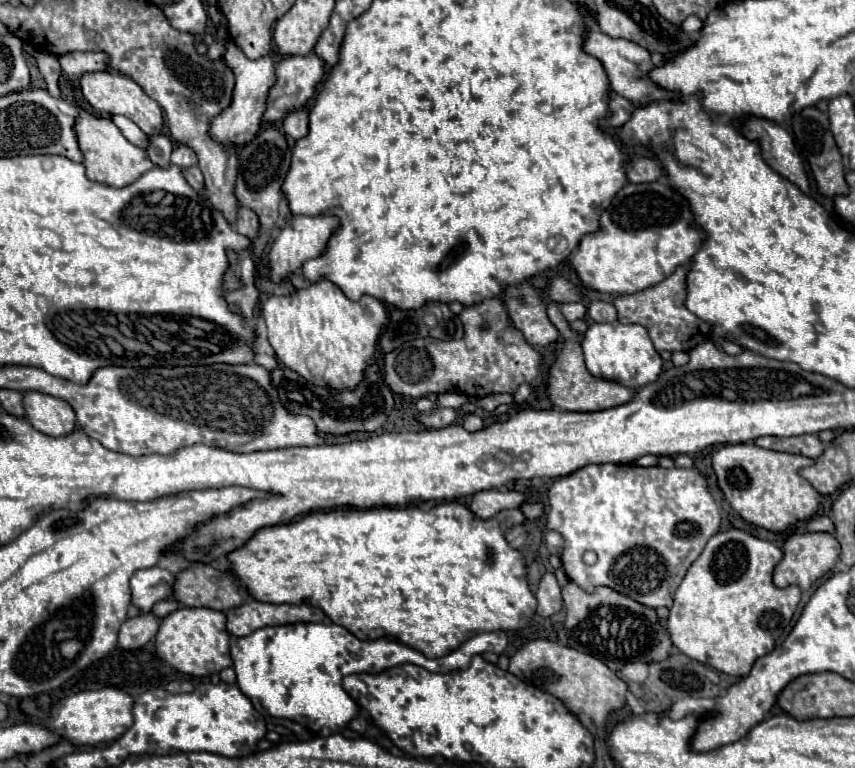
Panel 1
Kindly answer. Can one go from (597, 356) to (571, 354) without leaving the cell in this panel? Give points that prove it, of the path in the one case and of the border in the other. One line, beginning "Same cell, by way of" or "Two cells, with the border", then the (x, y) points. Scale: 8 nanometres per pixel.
Two cells, with the border (581, 338), (585, 366), (593, 376), (618, 382), (620, 385), (636, 391)

